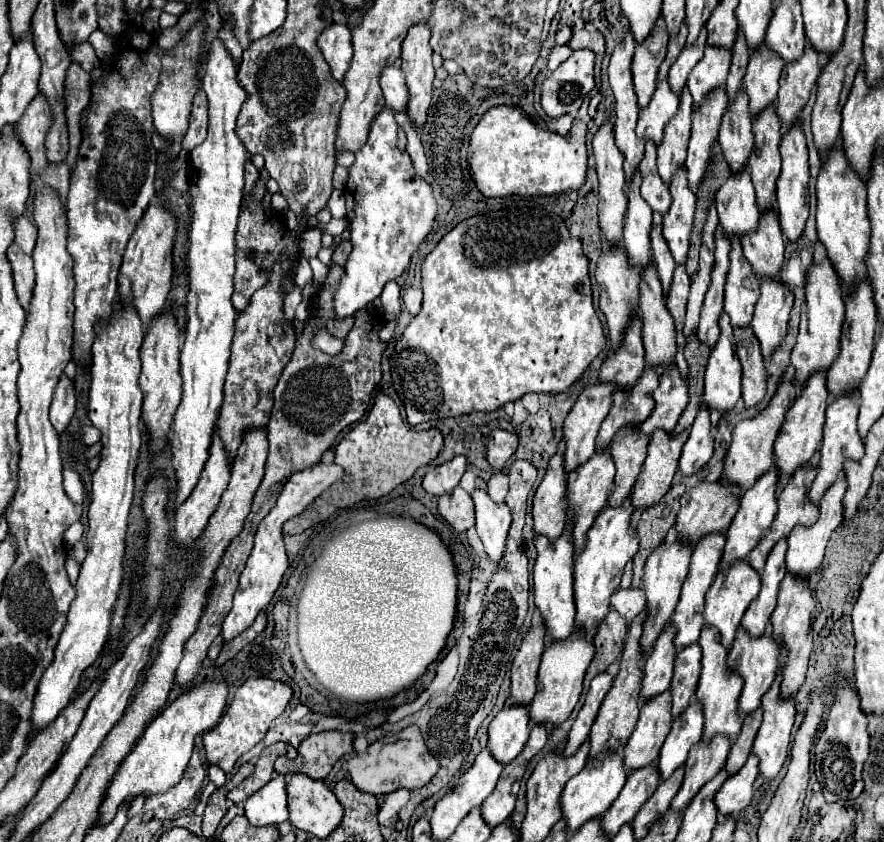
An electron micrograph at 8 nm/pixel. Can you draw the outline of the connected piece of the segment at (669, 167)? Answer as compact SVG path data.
M688 87L680 93L680 107L678 113L668 121L664 127L664 137L658 145L658 173L660 177L670 183L672 173L684 165L686 159L686 145L690 139L690 115L692 115L692 95Z

